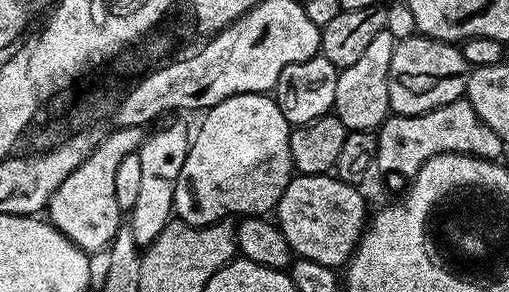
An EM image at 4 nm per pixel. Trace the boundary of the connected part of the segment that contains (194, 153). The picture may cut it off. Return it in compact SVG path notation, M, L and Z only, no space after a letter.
M268 93L226 97L226 101L207 108L203 115L200 128L197 131L195 128L191 136L186 165L182 165L182 173L178 173L178 185L174 189L172 210L178 213L179 222L190 227L209 227L232 217L228 215L264 217L275 212L294 174L290 157L292 131L275 98Z

